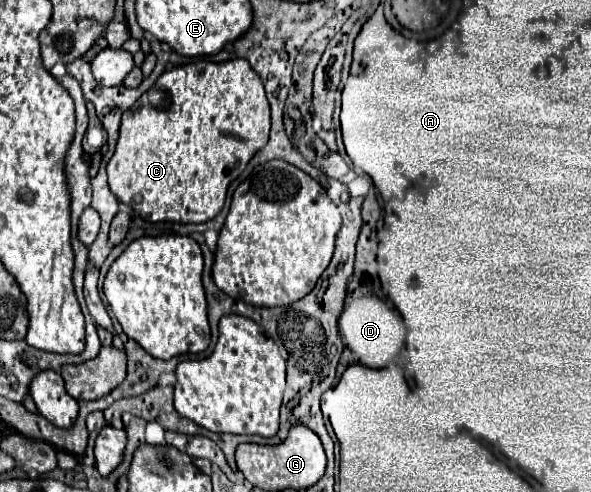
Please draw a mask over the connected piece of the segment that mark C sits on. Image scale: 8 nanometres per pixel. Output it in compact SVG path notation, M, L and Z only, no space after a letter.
M232 58L226 62L215 62L207 60L196 60L187 64L175 66L169 72L163 72L157 82L131 106L131 110L127 114L123 114L121 118L121 128L119 128L119 140L115 146L115 154L107 164L107 176L109 176L109 188L111 192L127 206L131 206L143 220L149 222L207 222L211 218L215 218L223 204L225 204L225 194L227 194L227 186L231 184L231 180L235 180L245 166L249 164L249 160L253 158L253 154L263 148L269 140L269 128L271 128L271 118L269 118L269 102L265 98L265 90L261 84L259 74L247 64L245 58Z

